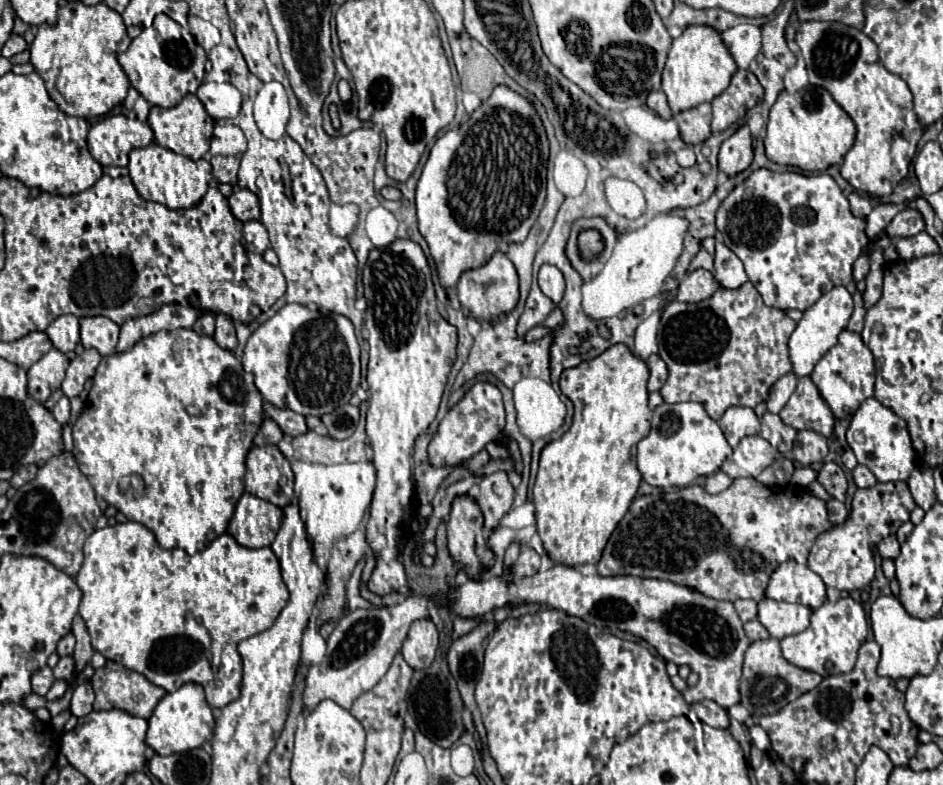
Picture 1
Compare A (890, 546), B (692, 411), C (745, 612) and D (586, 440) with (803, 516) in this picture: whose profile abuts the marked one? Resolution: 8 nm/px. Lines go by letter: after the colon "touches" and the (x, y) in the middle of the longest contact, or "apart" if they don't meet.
A: apart
B: touches (680, 487)
C: touches (746, 598)
D: touches (614, 529)

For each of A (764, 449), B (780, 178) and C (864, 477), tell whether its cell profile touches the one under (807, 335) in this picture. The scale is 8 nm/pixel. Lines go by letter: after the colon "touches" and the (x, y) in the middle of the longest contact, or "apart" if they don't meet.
A: apart
B: touches (823, 294)
C: apart

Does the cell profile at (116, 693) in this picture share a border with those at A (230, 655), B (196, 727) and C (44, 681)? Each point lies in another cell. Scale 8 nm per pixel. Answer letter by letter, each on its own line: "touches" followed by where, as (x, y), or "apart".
A: touches (139, 673)
B: touches (155, 706)
C: apart

